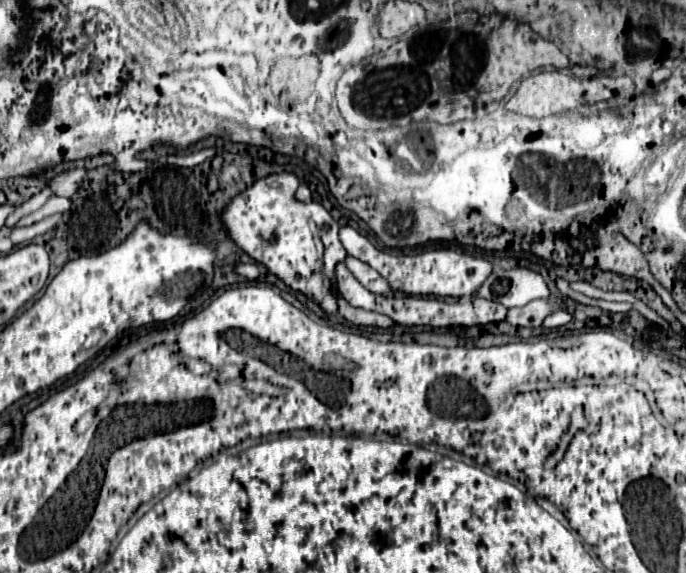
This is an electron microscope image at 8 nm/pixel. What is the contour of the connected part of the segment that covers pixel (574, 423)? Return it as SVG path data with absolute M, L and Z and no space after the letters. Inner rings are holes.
M576 404L576 406L572 406L572 410L570 410L570 426L568 426L568 430L562 434L558 443L558 448L554 451L554 454L546 460L544 464L546 469L553 468L563 459L567 447L574 435L585 429L587 425L588 421L586 420L586 416L584 416L584 404Z

